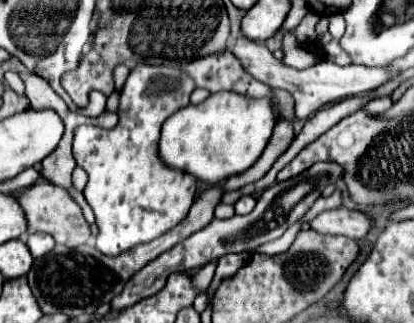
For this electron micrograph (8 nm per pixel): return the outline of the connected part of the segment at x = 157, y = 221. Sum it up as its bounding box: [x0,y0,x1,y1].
[73,65,197,255]

